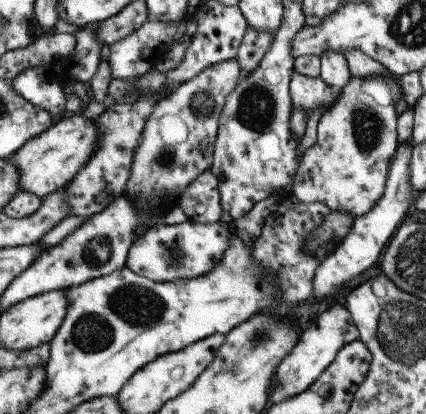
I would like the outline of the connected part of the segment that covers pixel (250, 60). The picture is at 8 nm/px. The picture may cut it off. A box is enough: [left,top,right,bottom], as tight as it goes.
[235,27,273,75]

